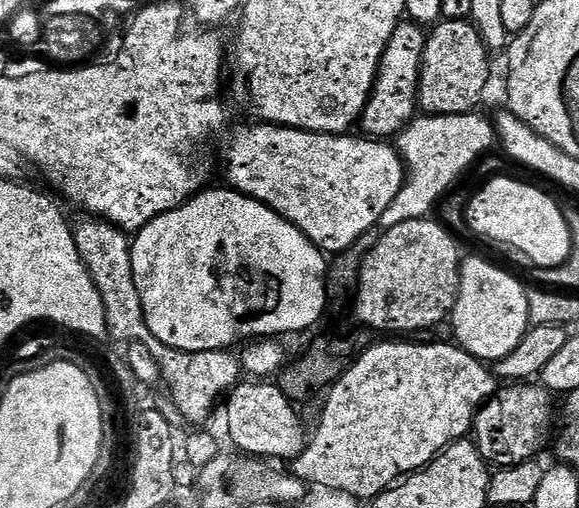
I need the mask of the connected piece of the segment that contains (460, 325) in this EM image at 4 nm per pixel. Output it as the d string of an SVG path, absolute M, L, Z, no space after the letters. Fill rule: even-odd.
M483 257L462 258L459 267L459 294L449 314L455 324L454 340L484 363L500 361L521 343L529 328L527 289L511 273L498 269Z

